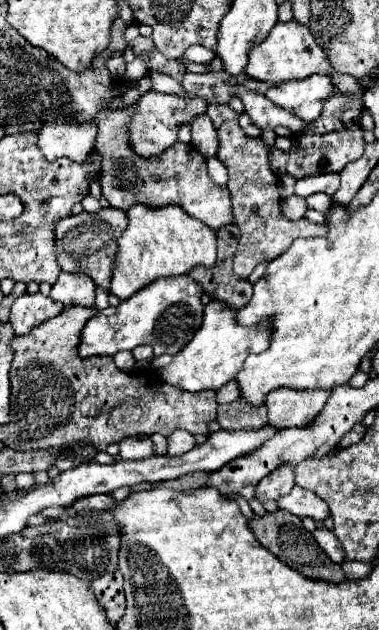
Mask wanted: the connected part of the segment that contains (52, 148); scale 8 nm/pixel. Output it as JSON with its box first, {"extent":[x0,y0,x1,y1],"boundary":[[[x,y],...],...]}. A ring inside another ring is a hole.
{"extent":[38,123,94,163],"boundary":[[[44,123],[38,129],[38,149],[46,159],[68,157],[74,161],[88,163],[94,147],[94,125],[80,123]]]}

